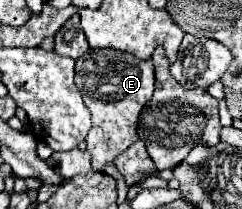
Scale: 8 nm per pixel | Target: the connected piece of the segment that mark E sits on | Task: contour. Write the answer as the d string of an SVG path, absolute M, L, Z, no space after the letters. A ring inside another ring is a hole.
M90 49L76 61L76 85L92 113L92 129L86 137L94 171L104 171L118 153L138 141L138 117L154 93L154 65L116 49Z

